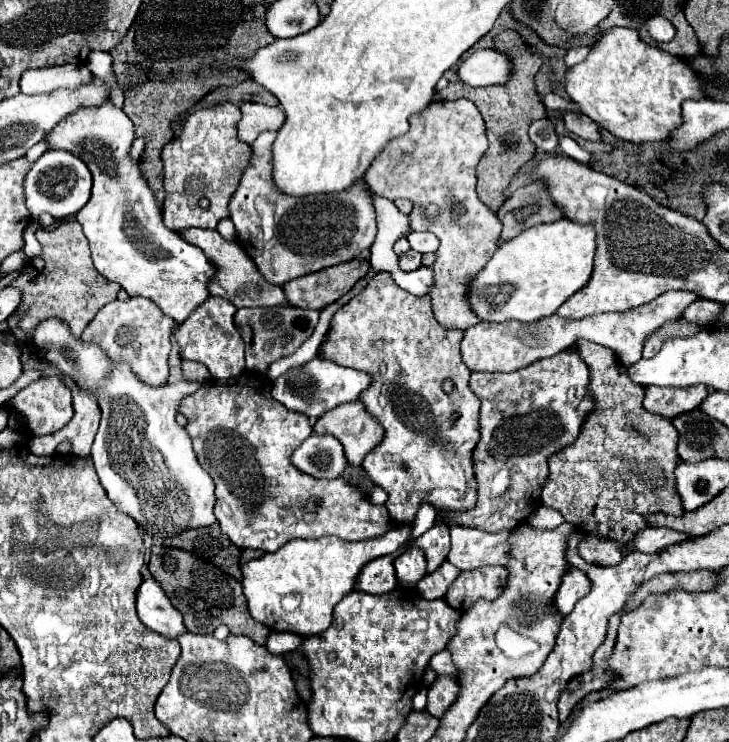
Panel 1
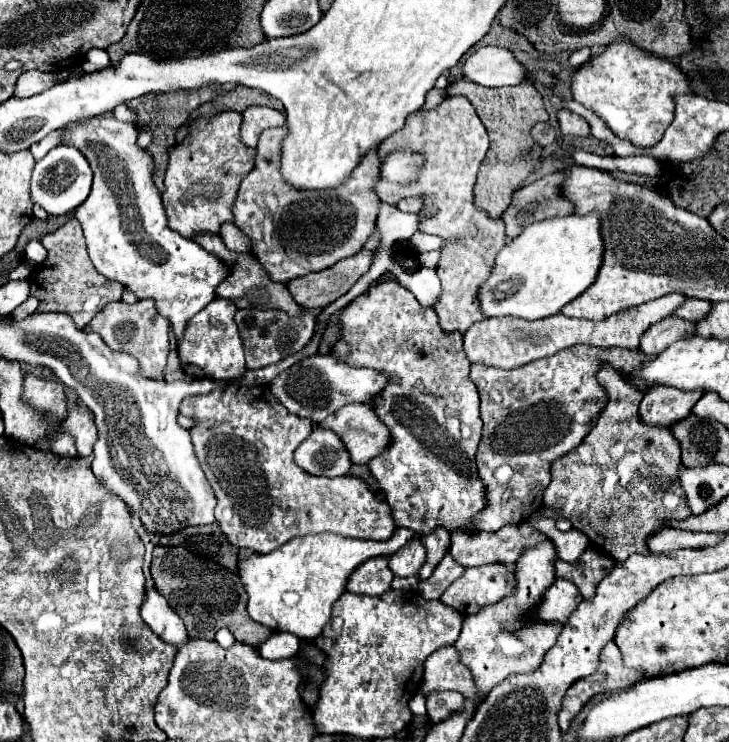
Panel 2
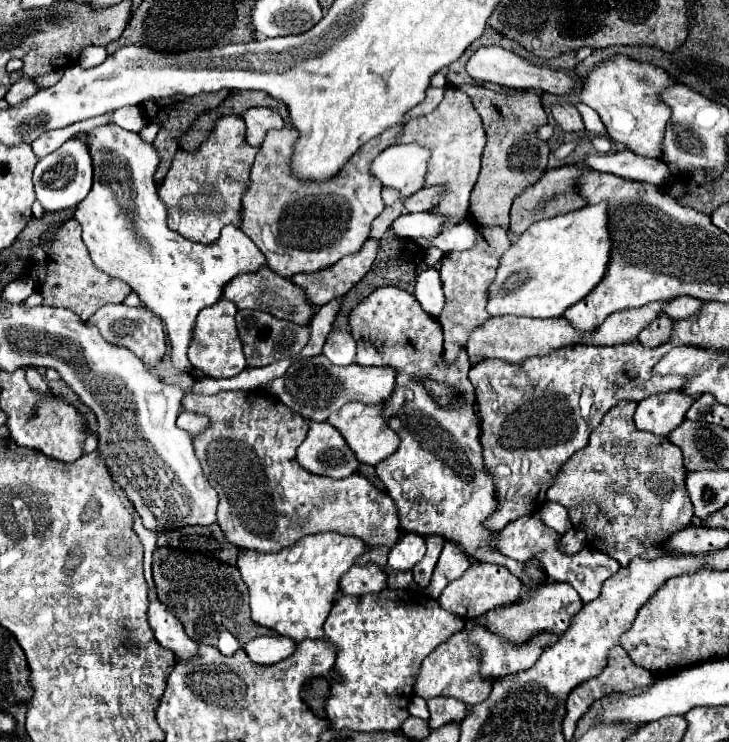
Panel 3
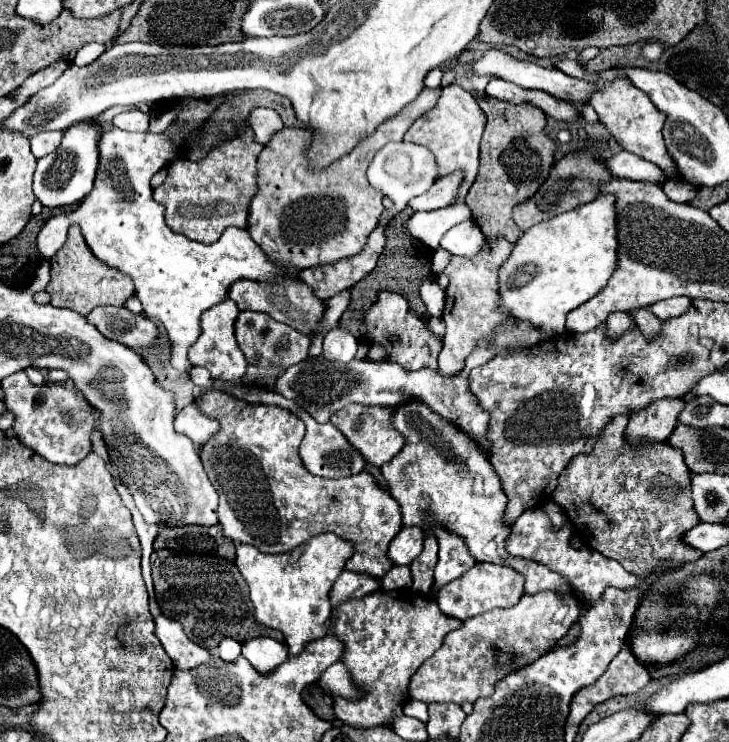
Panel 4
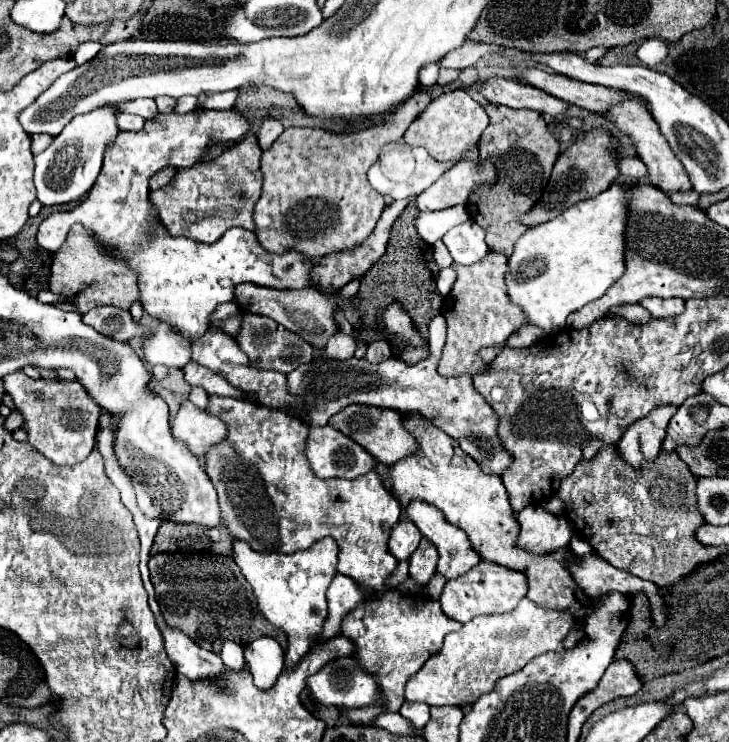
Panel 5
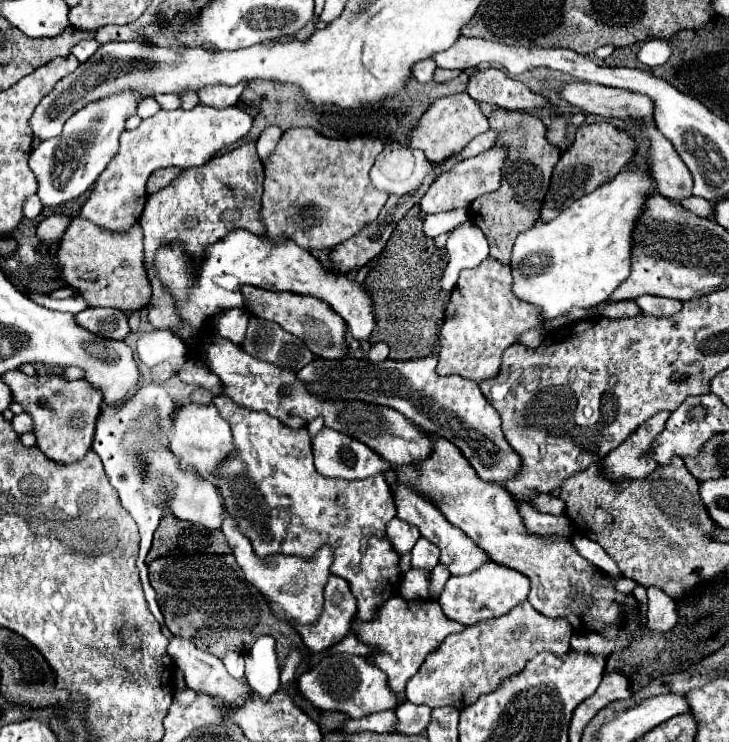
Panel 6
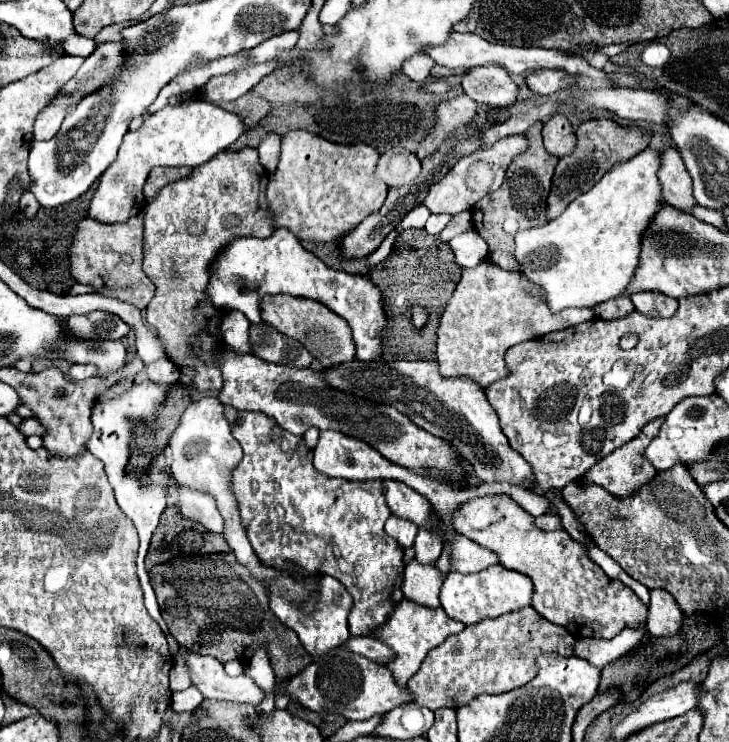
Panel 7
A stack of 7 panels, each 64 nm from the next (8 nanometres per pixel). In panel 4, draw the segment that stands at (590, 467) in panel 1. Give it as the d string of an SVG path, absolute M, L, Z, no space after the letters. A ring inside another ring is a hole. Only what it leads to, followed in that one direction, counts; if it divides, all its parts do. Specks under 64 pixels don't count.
M630 412L614 416L604 432L596 438L596 444L590 454L578 454L570 460L568 468L560 474L558 486L552 492L552 500L560 504L574 528L574 534L592 550L612 558L632 574L642 574L654 568L660 560L676 562L676 566L698 560L702 552L696 552L690 546L682 544L682 534L700 522L694 512L690 496L690 470L682 460L682 452L672 448L668 442L660 444L628 444L624 430L628 426Z

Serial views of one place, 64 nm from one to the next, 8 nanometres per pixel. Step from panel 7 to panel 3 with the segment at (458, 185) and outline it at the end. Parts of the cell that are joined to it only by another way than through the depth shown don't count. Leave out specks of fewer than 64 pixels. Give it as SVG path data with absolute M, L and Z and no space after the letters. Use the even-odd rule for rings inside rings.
M424 188L416 192L416 196L410 196L404 202L404 208L406 212L424 212L430 210L438 200L440 200L440 188Z

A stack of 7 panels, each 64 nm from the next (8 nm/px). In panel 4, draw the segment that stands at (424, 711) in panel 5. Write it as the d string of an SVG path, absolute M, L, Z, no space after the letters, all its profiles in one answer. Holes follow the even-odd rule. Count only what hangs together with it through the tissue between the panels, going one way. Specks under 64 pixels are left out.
M408 700L408 704L404 704L404 714L418 718L422 722L428 720L428 710L426 710L426 702L420 700Z

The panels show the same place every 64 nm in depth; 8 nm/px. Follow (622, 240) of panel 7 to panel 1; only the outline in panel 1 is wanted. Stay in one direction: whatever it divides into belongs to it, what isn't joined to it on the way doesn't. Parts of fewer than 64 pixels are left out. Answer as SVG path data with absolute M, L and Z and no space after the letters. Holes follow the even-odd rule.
M566 218L532 226L516 238L502 242L488 264L470 280L468 302L472 312L484 322L534 322L552 316L592 274L596 252L596 232Z

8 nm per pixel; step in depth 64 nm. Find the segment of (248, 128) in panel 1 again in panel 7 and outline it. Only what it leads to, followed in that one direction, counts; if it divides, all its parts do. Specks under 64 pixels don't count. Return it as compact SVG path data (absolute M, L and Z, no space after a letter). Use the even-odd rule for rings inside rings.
M270 132L262 138L260 146L258 146L258 154L260 154L260 164L268 170L274 172L276 162L278 162L278 154L280 154L280 136L276 132Z

